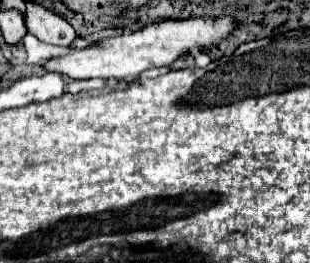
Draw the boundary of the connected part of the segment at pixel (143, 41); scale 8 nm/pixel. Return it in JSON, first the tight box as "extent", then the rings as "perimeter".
{"extent":[43,16,233,80],"perimeter":[[[223,16],[217,20],[203,20],[203,18],[189,18],[189,20],[163,20],[157,24],[149,24],[143,30],[133,34],[121,34],[103,38],[93,46],[83,50],[69,50],[65,56],[51,58],[43,64],[47,72],[55,72],[73,80],[89,80],[89,78],[117,78],[117,80],[135,80],[141,72],[149,68],[163,68],[171,64],[175,58],[187,54],[193,46],[211,46],[221,42],[233,32],[233,18]]]}

